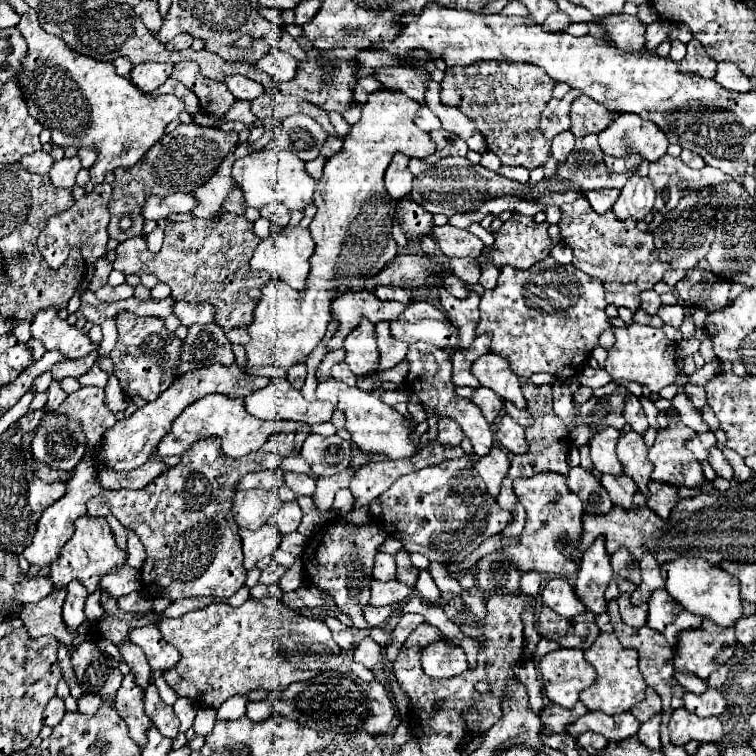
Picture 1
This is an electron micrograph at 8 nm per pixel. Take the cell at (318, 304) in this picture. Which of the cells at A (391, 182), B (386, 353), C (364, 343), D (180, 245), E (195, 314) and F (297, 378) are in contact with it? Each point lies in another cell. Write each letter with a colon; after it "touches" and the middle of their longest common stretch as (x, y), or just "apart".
A: touches (385, 171)
B: apart
C: apart
D: touches (258, 303)
E: apart
F: touches (294, 364)

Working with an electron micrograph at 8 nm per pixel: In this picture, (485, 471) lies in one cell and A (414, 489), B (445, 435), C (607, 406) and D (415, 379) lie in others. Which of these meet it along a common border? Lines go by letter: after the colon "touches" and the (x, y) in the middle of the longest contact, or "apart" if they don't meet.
A: touches (483, 481)
B: apart
C: apart
D: touches (489, 451)

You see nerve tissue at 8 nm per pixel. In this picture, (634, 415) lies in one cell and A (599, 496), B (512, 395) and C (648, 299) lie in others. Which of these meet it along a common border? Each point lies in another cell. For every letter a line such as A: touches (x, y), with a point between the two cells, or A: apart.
A: apart
B: apart
C: apart

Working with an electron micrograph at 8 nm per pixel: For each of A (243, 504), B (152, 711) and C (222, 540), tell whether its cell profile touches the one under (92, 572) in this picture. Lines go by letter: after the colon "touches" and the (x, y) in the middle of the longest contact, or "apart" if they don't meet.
A: apart
B: apart
C: touches (95, 515)

